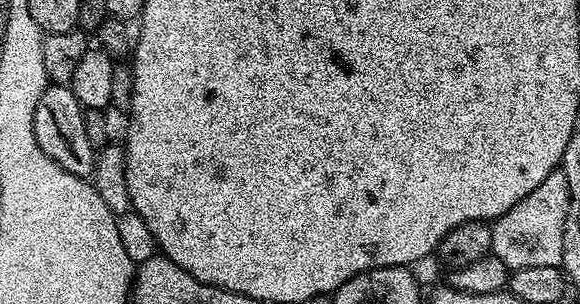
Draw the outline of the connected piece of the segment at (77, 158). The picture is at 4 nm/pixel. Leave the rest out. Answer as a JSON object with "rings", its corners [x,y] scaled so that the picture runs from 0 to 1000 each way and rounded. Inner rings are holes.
{"rings":[[[84,280],[67,319],[67,345],[60,345],[60,464],[67,464],[67,490],[88,516],[116,569],[138,589],[153,589],[162,566],[169,500],[150,454],[150,411],[143,411],[147,355],[129,319],[124,283]]]}

